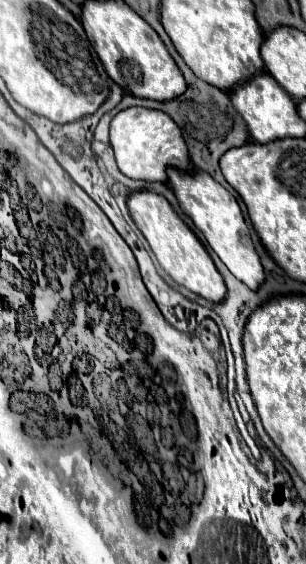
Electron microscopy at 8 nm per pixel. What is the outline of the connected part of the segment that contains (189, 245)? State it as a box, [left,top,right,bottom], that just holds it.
[127,191,227,303]

